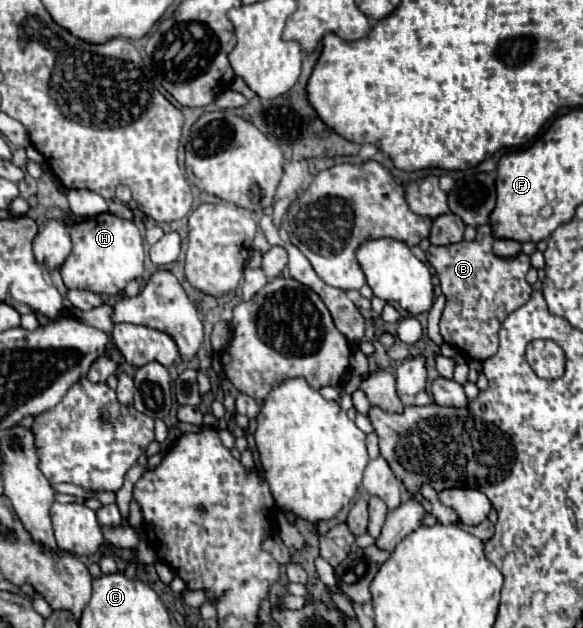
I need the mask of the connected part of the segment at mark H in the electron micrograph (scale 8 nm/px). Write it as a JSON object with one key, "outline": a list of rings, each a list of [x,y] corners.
{"outline":[[[98,214],[70,228],[72,252],[60,266],[66,288],[80,288],[90,292],[120,294],[124,286],[138,278],[144,270],[144,244],[142,236],[132,220],[118,218],[114,214]]]}

